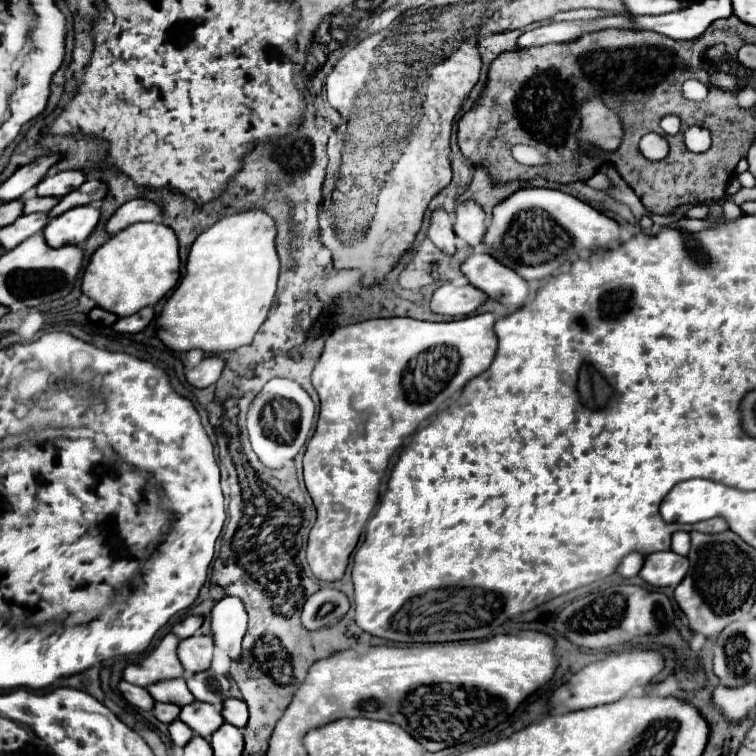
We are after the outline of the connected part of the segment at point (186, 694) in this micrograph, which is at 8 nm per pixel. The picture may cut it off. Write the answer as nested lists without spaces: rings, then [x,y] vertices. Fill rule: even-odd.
[[[185,678],[163,680],[163,682],[157,682],[157,684],[151,684],[147,690],[149,690],[149,694],[153,696],[155,702],[169,702],[169,704],[175,704],[175,706],[181,706],[181,708],[195,700],[191,696],[187,684],[185,684]]]

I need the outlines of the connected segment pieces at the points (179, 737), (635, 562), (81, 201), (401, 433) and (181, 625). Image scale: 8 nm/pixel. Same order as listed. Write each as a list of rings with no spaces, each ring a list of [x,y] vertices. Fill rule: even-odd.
[[[175,720],[175,722],[169,724],[169,736],[171,736],[171,740],[173,740],[177,746],[183,748],[183,746],[193,738],[193,732],[191,732],[191,728],[183,726],[181,720]]]
[[[633,552],[633,554],[625,556],[625,558],[623,558],[623,564],[619,566],[617,572],[619,572],[623,578],[637,576],[639,570],[643,568],[643,558],[645,558],[645,556],[647,556],[647,554],[639,554],[639,552]]]
[[[87,180],[83,186],[79,186],[77,190],[73,190],[71,194],[63,196],[59,200],[59,204],[49,212],[51,216],[59,216],[69,208],[75,206],[85,206],[85,204],[99,204],[103,200],[103,194],[107,194],[107,186],[103,186],[103,182],[95,182],[95,180]]]
[[[477,314],[477,316],[469,316],[463,320],[453,320],[453,322],[423,322],[423,320],[415,320],[415,318],[375,318],[375,320],[365,320],[365,322],[357,322],[357,324],[349,324],[343,328],[337,328],[325,342],[325,350],[311,374],[313,386],[319,394],[321,400],[321,412],[319,412],[319,422],[317,422],[317,432],[313,434],[311,442],[307,444],[305,450],[305,458],[303,458],[303,476],[305,476],[305,484],[307,490],[313,498],[313,504],[317,508],[317,522],[309,532],[309,544],[307,544],[307,562],[313,570],[313,574],[323,580],[323,582],[337,582],[343,578],[347,566],[349,566],[349,556],[355,550],[359,536],[363,532],[363,526],[367,522],[367,518],[371,516],[373,508],[377,506],[379,500],[379,484],[381,478],[387,470],[389,464],[389,456],[401,446],[401,440],[415,432],[417,426],[427,420],[431,414],[437,412],[437,408],[451,398],[457,390],[461,390],[465,386],[467,380],[479,376],[483,370],[487,370],[487,366],[491,366],[495,350],[497,350],[497,336],[493,332],[495,326],[495,316],[493,314]]]
[[[187,616],[183,622],[177,622],[173,626],[173,634],[177,634],[183,640],[183,638],[193,636],[201,626],[203,626],[203,618],[201,616]]]

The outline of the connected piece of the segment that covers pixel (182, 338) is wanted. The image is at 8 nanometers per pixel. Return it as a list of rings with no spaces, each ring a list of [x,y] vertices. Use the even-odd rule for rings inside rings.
[[[263,210],[225,216],[201,232],[191,246],[185,276],[157,320],[157,334],[165,346],[175,352],[201,348],[217,354],[249,344],[267,318],[277,290],[279,256],[275,238],[275,220]]]

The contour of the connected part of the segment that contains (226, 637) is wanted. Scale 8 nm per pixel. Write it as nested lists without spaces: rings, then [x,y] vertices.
[[[223,598],[215,604],[213,612],[213,638],[215,646],[219,646],[223,652],[231,656],[231,660],[239,662],[241,658],[241,642],[247,634],[247,612],[243,608],[243,602],[239,598]]]

